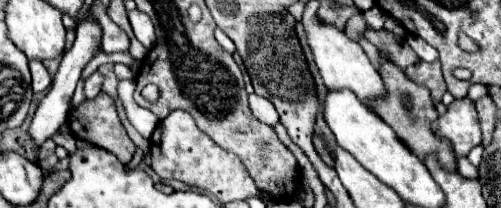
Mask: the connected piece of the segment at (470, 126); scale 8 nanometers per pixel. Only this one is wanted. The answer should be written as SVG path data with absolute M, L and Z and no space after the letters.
M470 98L454 100L446 114L436 120L436 132L452 140L456 156L466 156L470 148L480 144L480 126L474 102Z

